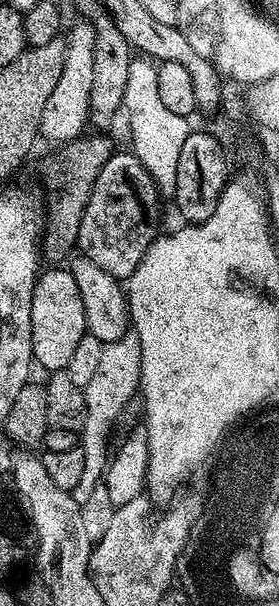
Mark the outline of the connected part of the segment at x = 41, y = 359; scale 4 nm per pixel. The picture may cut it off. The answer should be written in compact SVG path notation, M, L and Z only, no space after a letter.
M49 268L38 276L31 295L33 360L38 366L42 365L45 371L65 371L69 368L71 354L75 352L79 339L87 335L83 300L68 268Z

